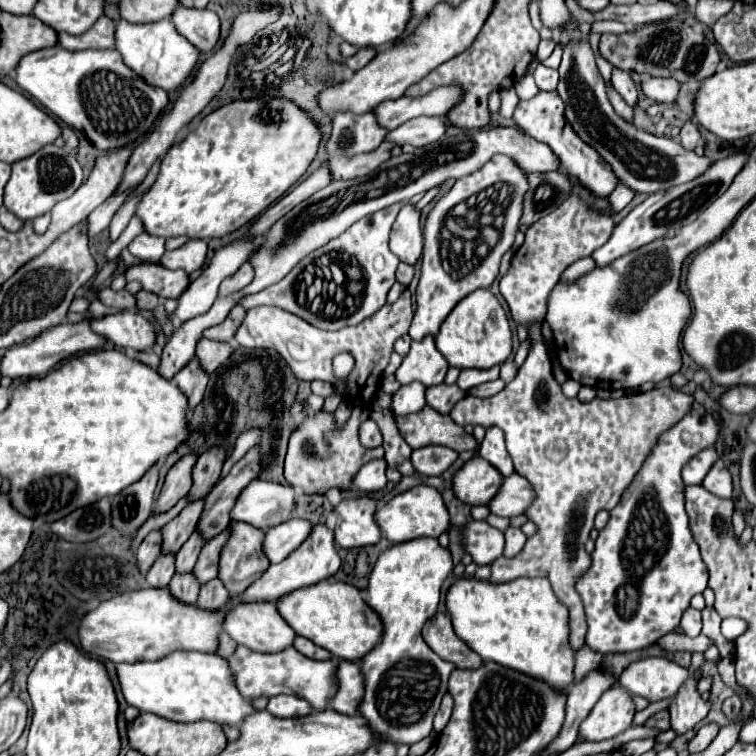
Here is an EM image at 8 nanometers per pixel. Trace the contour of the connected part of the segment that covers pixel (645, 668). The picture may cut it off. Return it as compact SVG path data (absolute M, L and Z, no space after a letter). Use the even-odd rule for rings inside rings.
M645 658L625 668L619 682L625 690L643 696L649 702L657 702L673 698L687 676L689 672L683 666L677 666L667 658Z

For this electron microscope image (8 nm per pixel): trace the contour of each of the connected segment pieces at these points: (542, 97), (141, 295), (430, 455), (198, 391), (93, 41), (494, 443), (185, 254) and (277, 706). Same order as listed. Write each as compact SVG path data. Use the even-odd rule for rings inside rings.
M555 90L553 92L539 92L535 98L519 102L519 106L513 114L513 120L517 122L517 126L525 134L551 146L551 150L557 154L557 158L561 162L561 170L575 176L579 182L583 182L583 186L589 188L595 196L609 196L613 192L613 188L617 186L617 178L615 178L611 166L607 162L603 162L599 152L595 152L591 146L587 146L587 142L583 142L575 134L571 124L565 120L563 102Z
M145 290L137 292L135 298L137 298L137 306L141 310L153 310L159 304L159 298L155 294L151 294L151 292L145 292Z
M425 446L425 448L413 450L411 462L419 474L441 476L457 460L457 456L459 454L455 450L449 450L445 446Z
M191 360L183 370L179 370L173 378L173 382L179 386L179 390L187 396L187 406L189 410L193 410L205 394L205 386L207 386L209 376L199 368L197 360Z
M101 16L99 22L95 22L95 26L81 36L71 36L71 34L61 32L59 34L59 46L67 48L67 50L115 48L115 24L111 18Z
M491 426L491 430L485 432L479 456L491 462L503 476L509 476L515 470L511 456L507 454L507 448L503 442L503 430L499 430L497 426Z
M189 240L181 248L165 252L161 258L161 264L165 268L171 268L171 270L181 268L187 274L191 274L203 266L205 254L207 254L207 242L205 240Z
M281 694L281 696L269 698L267 712L275 714L277 718L297 718L297 716L307 716L311 712L311 706L307 700Z

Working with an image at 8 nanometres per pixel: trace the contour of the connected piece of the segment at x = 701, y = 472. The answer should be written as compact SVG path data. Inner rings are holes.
M715 448L703 450L697 456L693 456L693 460L687 462L687 466L683 468L683 482L687 486L697 486L703 482L703 478L707 476L707 470L711 470L711 466L719 460Z

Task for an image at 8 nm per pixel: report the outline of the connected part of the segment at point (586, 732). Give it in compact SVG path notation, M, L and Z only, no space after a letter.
M609 688L579 726L579 738L601 742L625 732L633 722L633 702L623 688Z

